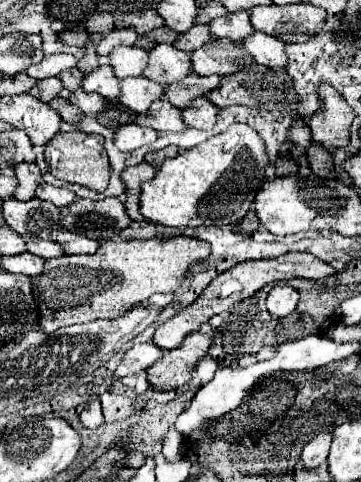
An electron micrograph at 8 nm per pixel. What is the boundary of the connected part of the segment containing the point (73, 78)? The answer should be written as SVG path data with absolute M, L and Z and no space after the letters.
M73 67L73 69L67 69L67 71L63 71L63 73L59 75L59 79L63 81L65 89L69 89L69 91L77 91L77 89L81 89L83 75L85 75L83 71L79 71L77 67Z

